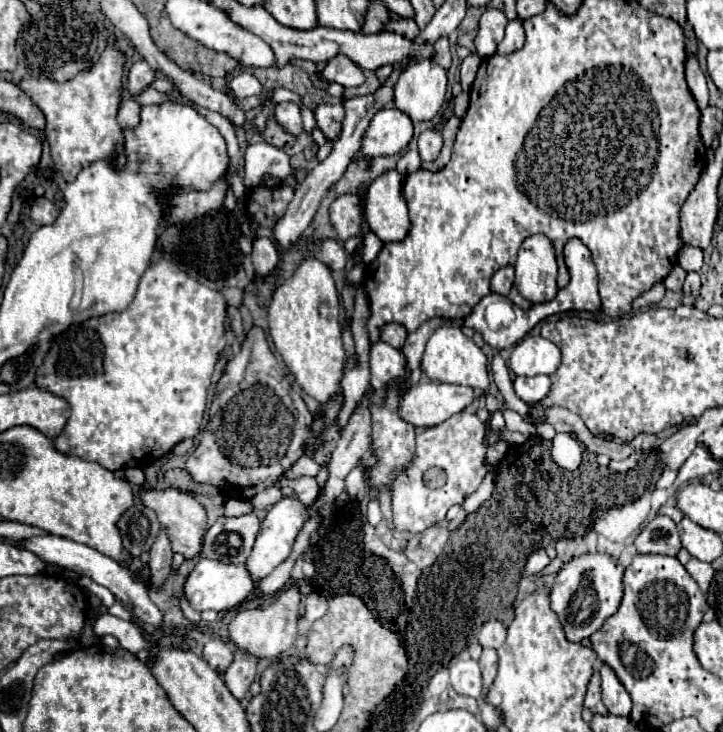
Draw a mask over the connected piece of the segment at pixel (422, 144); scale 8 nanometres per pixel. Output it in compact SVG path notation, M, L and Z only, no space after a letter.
M424 130L418 136L418 152L422 160L436 160L442 148L442 134L434 132L434 130Z

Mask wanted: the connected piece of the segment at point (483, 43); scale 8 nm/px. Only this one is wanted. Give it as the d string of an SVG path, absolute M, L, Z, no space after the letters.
M488 8L482 16L480 16L480 30L476 36L476 52L482 58L488 58L496 52L498 42L504 36L504 28L506 28L508 20L504 16L502 10L496 8Z

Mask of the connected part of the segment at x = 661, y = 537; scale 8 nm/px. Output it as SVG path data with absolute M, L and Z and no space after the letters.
M656 516L644 526L644 530L634 540L640 554L666 554L676 556L682 548L676 524L668 516Z

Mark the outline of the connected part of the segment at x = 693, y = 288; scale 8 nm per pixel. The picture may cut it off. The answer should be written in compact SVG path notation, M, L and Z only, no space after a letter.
M690 272L688 278L685 278L682 290L686 294L690 294L698 291L701 286L702 282L699 274L696 274L696 272Z

